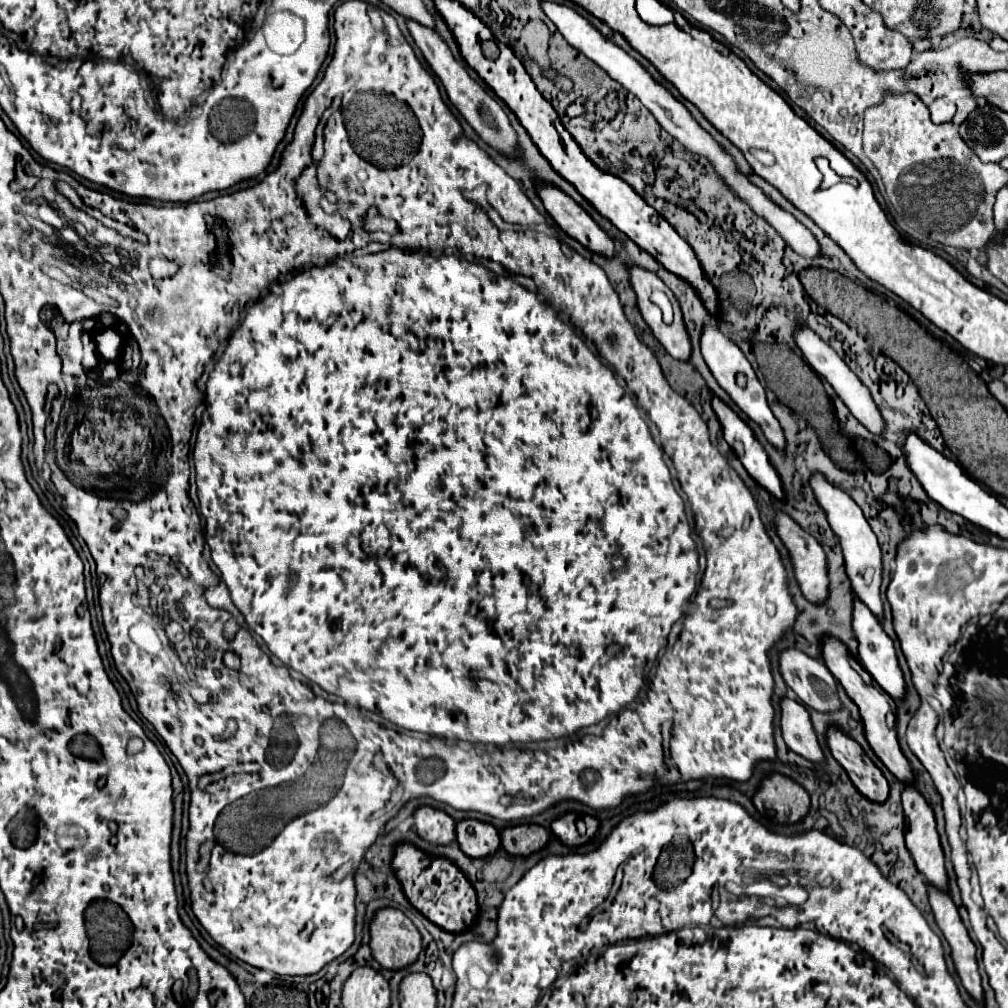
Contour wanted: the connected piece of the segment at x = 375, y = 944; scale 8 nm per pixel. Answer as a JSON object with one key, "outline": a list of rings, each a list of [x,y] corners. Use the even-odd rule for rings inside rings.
{"outline":[[[385,907],[371,921],[371,951],[383,969],[399,971],[421,953],[421,933],[399,909]]]}

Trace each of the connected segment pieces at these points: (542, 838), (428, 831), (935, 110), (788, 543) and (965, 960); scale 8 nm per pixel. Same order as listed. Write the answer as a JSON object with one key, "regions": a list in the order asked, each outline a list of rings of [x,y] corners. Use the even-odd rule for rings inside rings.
{"regions":[[[[517,825],[507,827],[501,833],[503,849],[513,857],[527,857],[541,851],[551,839],[551,831],[541,825]]],[[[419,807],[413,815],[415,829],[421,839],[433,845],[453,845],[455,843],[455,821],[433,807]]],[[[939,97],[929,105],[929,111],[931,111],[931,121],[933,123],[945,123],[945,121],[953,119],[955,103],[949,101],[947,97]]],[[[777,513],[775,517],[777,533],[785,547],[789,549],[795,577],[809,603],[825,603],[829,597],[829,573],[827,555],[819,541],[803,531],[789,515]]],[[[929,887],[929,903],[935,913],[935,921],[939,929],[943,931],[945,939],[951,945],[951,959],[955,963],[961,985],[977,1003],[983,1003],[981,975],[977,971],[977,959],[975,959],[977,949],[957,913],[955,903],[945,891],[937,891],[935,887]]]]}

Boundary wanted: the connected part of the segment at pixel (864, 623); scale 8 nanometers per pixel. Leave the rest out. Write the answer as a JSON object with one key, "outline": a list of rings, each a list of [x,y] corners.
{"outline":[[[859,599],[855,601],[855,609],[853,609],[853,631],[855,631],[855,637],[859,641],[859,661],[861,665],[867,669],[867,673],[889,693],[893,695],[897,701],[905,699],[905,677],[903,677],[903,671],[899,667],[899,661],[897,661],[897,653],[895,653],[895,645],[891,641],[891,637],[883,631],[879,619],[875,619],[875,615],[867,609],[865,603],[861,603]]]}

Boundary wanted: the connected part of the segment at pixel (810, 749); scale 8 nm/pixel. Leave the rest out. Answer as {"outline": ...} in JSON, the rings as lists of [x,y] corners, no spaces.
{"outline":[[[785,697],[781,701],[781,711],[783,711],[781,731],[783,731],[783,739],[787,747],[813,763],[823,763],[825,757],[819,747],[815,729],[811,725],[809,711],[805,709],[805,705]]]}

